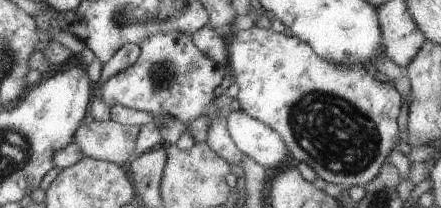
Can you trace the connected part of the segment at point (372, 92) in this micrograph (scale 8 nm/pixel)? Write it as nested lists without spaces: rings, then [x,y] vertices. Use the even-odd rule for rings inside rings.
[[[253,25],[247,30],[235,32],[235,34],[231,36],[231,40],[227,39],[226,42],[228,44],[229,71],[239,86],[235,107],[245,111],[254,119],[260,119],[261,122],[268,124],[273,130],[276,130],[287,143],[292,160],[308,164],[319,178],[323,178],[325,183],[333,182],[333,184],[337,184],[345,190],[350,189],[352,186],[364,185],[377,176],[379,168],[382,168],[385,158],[390,155],[389,152],[391,152],[393,144],[395,144],[397,138],[399,138],[397,118],[399,118],[399,114],[401,114],[403,100],[401,100],[401,94],[393,88],[393,84],[381,84],[381,82],[377,82],[377,80],[367,72],[363,63],[345,66],[324,59],[312,49],[312,46],[309,46],[309,43],[297,38],[295,35],[286,36],[284,33],[276,33],[271,29],[262,29]]]

